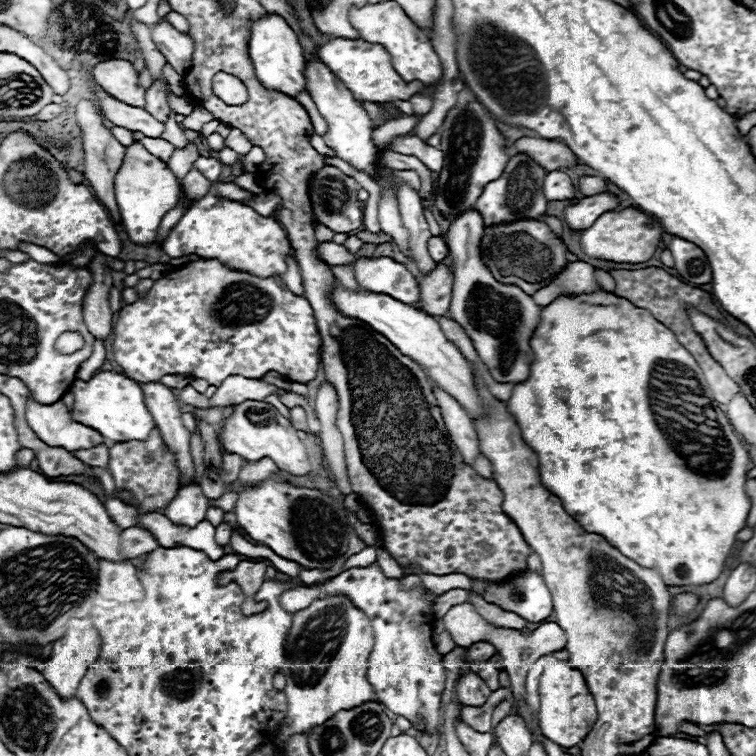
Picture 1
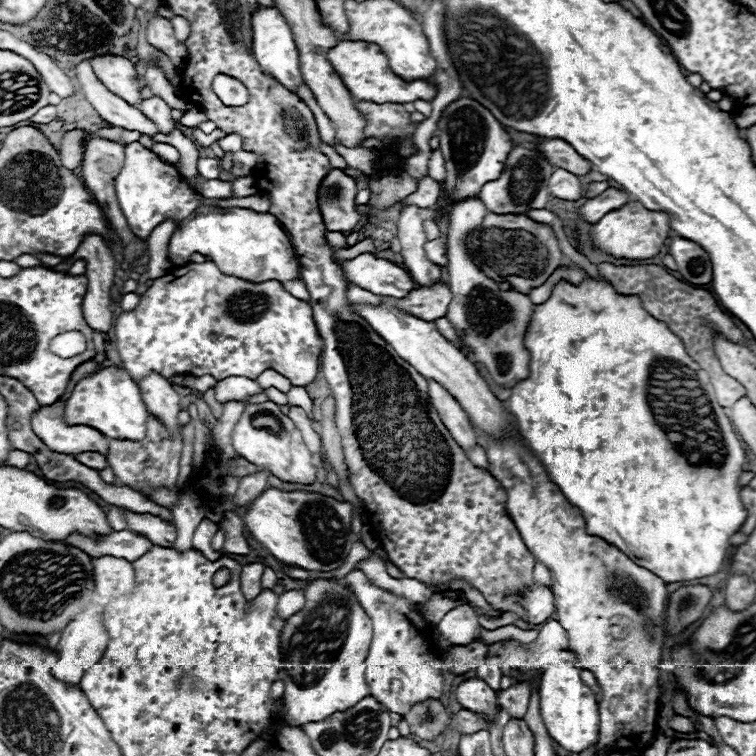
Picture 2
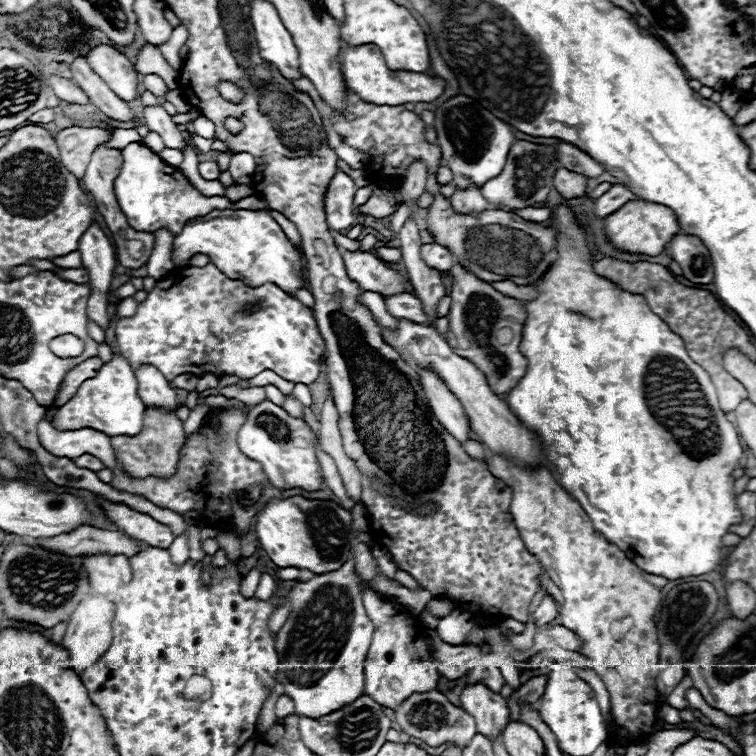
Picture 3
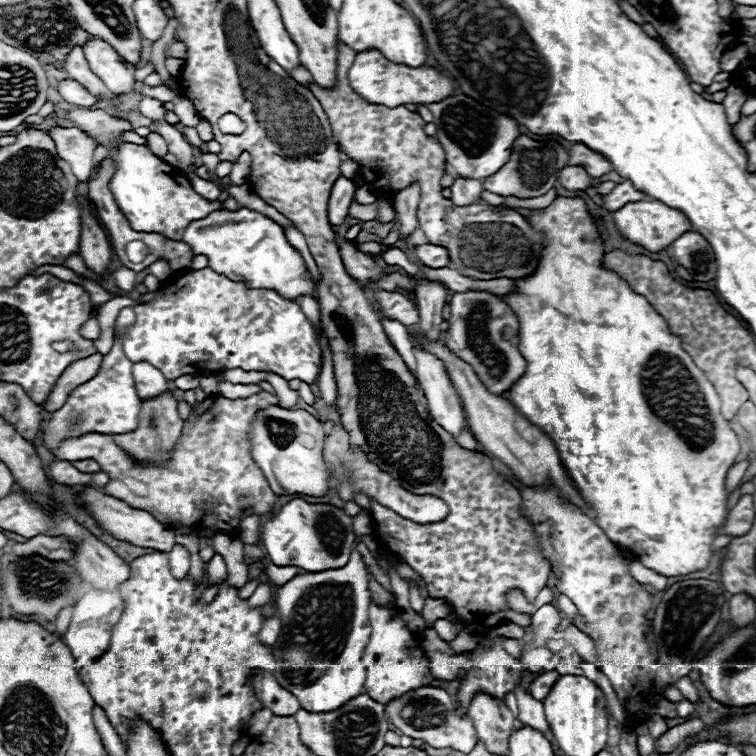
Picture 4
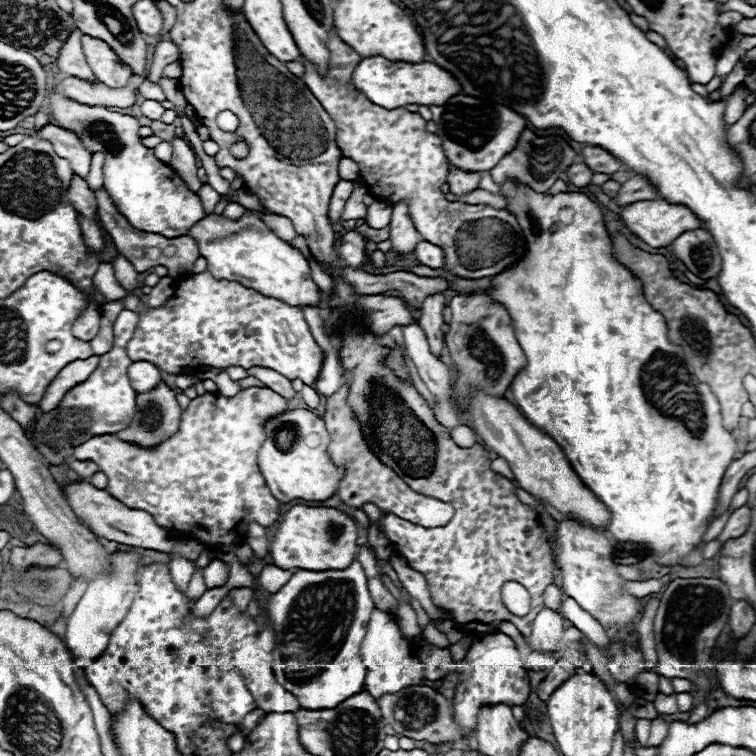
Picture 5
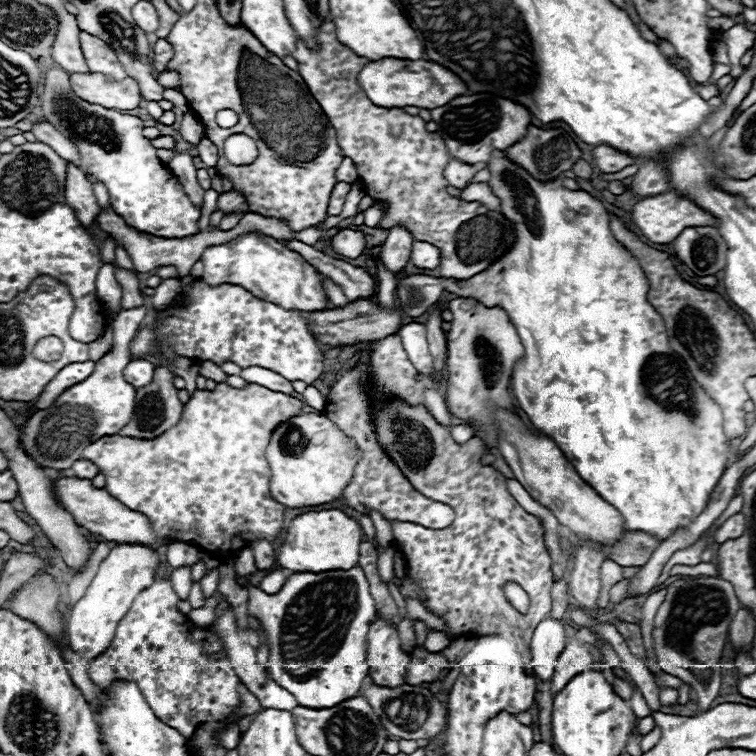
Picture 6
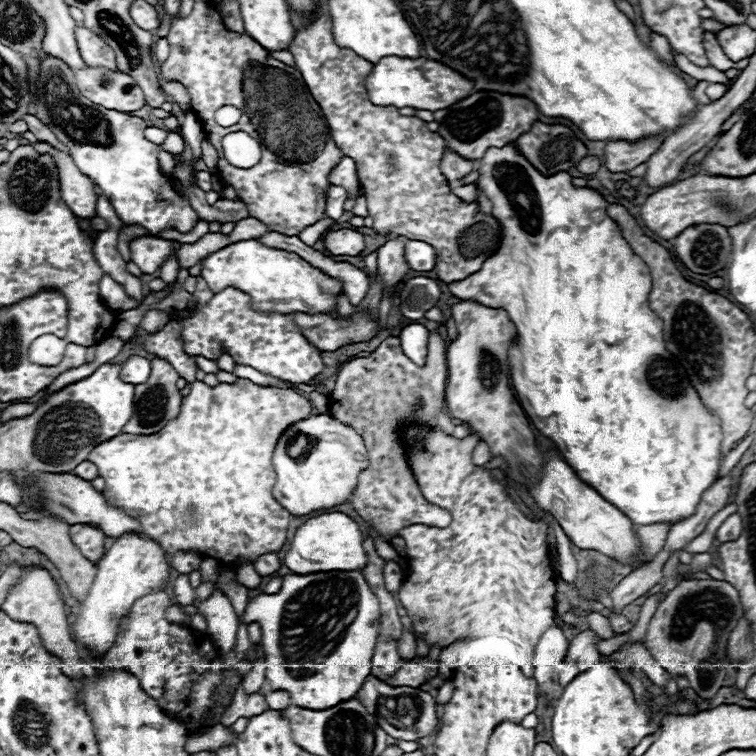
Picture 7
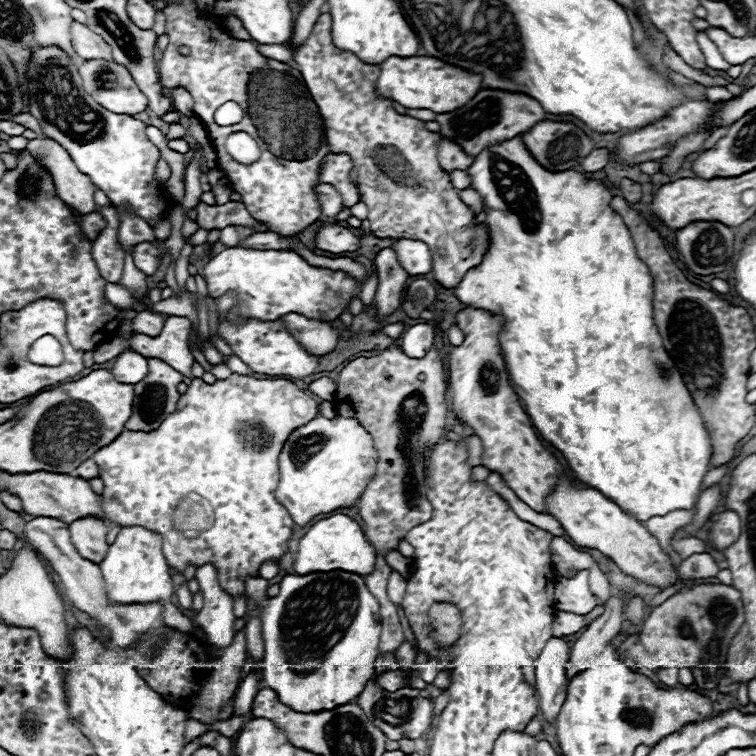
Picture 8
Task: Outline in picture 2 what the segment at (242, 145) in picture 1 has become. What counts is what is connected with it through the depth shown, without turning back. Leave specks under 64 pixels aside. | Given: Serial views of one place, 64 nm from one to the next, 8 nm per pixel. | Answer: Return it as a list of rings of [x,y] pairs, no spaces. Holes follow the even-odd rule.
[[[232,132],[220,140],[220,146],[226,152],[238,152],[238,150],[242,150],[242,138],[236,132]]]

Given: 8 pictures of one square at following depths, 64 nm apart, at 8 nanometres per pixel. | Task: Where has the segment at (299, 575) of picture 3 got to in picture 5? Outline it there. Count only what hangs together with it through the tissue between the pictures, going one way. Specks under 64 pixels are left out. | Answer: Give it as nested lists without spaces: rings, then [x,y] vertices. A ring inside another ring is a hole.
[[[266,564],[264,570],[260,572],[260,586],[266,592],[274,594],[276,590],[280,590],[292,578],[292,574],[294,574],[294,570],[282,570],[274,564]]]

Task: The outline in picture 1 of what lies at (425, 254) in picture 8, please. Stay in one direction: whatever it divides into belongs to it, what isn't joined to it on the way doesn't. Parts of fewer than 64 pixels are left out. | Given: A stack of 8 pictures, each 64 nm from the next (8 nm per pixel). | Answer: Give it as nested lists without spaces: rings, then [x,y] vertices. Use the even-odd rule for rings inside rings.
[[[432,236],[428,240],[428,252],[430,252],[434,262],[444,260],[448,256],[448,244],[446,244],[446,240],[442,236]]]

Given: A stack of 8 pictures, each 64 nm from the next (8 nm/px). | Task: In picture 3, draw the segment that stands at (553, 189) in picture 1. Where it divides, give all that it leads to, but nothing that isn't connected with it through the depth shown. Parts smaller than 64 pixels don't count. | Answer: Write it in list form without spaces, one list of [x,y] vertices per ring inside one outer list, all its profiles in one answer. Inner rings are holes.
[[[560,168],[552,176],[552,186],[566,200],[580,198],[586,192],[586,178],[582,174],[576,174],[576,172],[570,172],[566,168]]]

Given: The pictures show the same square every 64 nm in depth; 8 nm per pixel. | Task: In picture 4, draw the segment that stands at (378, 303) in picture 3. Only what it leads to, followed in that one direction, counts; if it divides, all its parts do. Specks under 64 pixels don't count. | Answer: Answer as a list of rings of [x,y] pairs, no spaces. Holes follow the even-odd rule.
[[[380,316],[380,320],[382,320],[382,326],[384,326],[384,332],[388,334],[388,340],[398,350],[398,354],[404,358],[406,366],[414,372],[416,370],[416,358],[414,358],[414,348],[408,340],[408,334],[406,334],[406,326],[396,322],[396,320],[382,318],[382,316]]]

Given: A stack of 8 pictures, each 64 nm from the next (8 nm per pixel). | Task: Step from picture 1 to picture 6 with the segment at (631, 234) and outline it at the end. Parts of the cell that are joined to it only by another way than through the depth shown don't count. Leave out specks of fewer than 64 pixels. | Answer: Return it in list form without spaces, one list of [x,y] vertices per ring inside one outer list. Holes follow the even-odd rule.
[[[664,192],[664,194],[658,194],[656,198],[644,198],[636,202],[634,208],[630,210],[630,216],[632,216],[632,222],[640,228],[640,232],[654,244],[670,244],[686,228],[712,226],[716,222],[710,214],[700,210],[694,202],[690,202],[688,198],[678,198],[674,192]]]

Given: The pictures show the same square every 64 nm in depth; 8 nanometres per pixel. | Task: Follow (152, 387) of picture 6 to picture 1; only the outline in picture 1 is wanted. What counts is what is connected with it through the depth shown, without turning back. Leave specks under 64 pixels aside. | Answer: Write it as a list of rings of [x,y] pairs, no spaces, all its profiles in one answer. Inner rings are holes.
[[[158,428],[152,430],[146,442],[114,442],[110,448],[108,472],[116,482],[116,490],[126,490],[134,496],[136,506],[142,512],[162,512],[178,494],[178,470],[174,466],[174,456],[162,442]]]

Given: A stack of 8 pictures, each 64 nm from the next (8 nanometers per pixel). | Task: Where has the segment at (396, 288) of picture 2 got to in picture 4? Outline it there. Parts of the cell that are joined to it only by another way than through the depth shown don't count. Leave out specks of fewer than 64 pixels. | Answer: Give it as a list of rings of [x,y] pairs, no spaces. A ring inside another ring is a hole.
[[[348,240],[340,244],[340,256],[342,256],[346,272],[354,280],[358,280],[362,284],[366,284],[366,282],[378,282],[380,276],[386,274],[372,256],[356,250],[352,244],[348,244]]]

